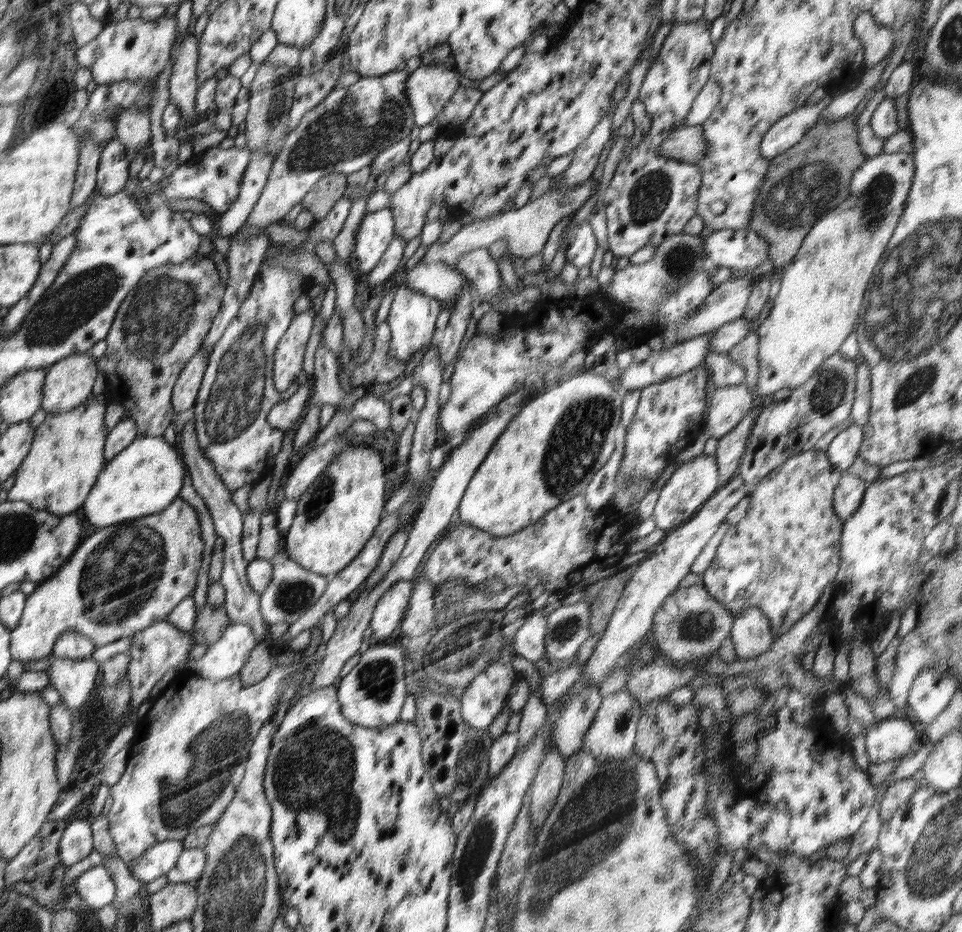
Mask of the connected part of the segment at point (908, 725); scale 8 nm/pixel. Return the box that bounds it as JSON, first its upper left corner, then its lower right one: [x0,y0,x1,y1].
[866,714,922,764]

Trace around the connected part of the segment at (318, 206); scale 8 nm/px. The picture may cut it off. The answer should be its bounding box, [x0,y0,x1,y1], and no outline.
[301,174,346,223]

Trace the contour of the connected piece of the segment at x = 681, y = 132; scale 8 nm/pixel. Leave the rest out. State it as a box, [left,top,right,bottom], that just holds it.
[659,124,708,163]

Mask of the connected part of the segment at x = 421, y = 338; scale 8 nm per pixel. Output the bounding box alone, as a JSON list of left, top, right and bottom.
[385,283,444,364]

